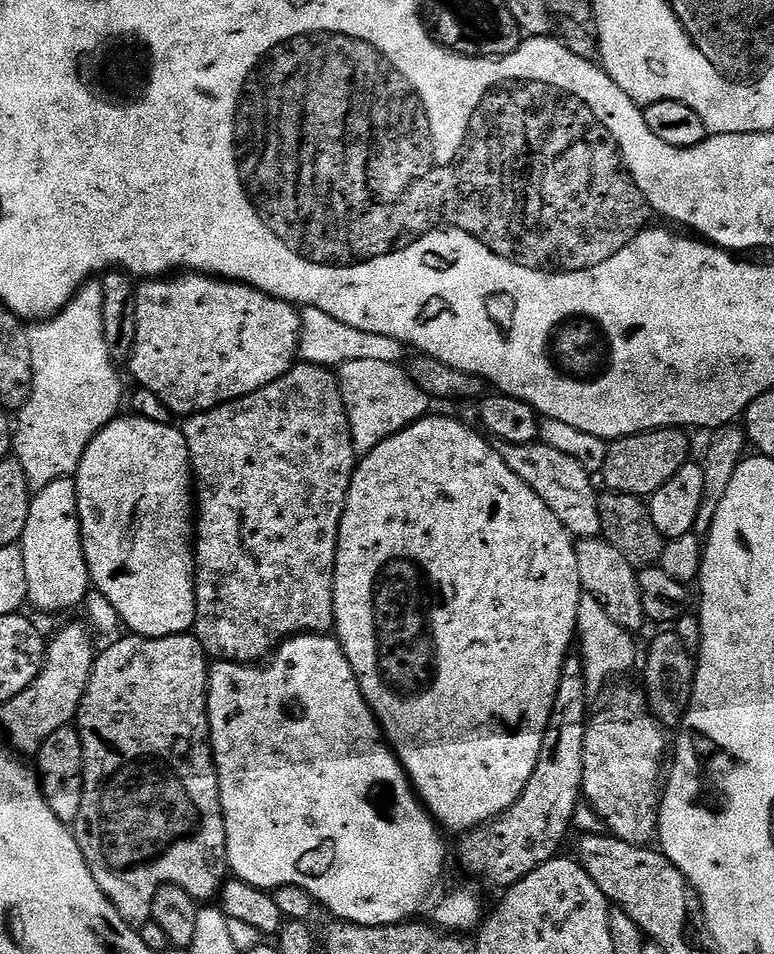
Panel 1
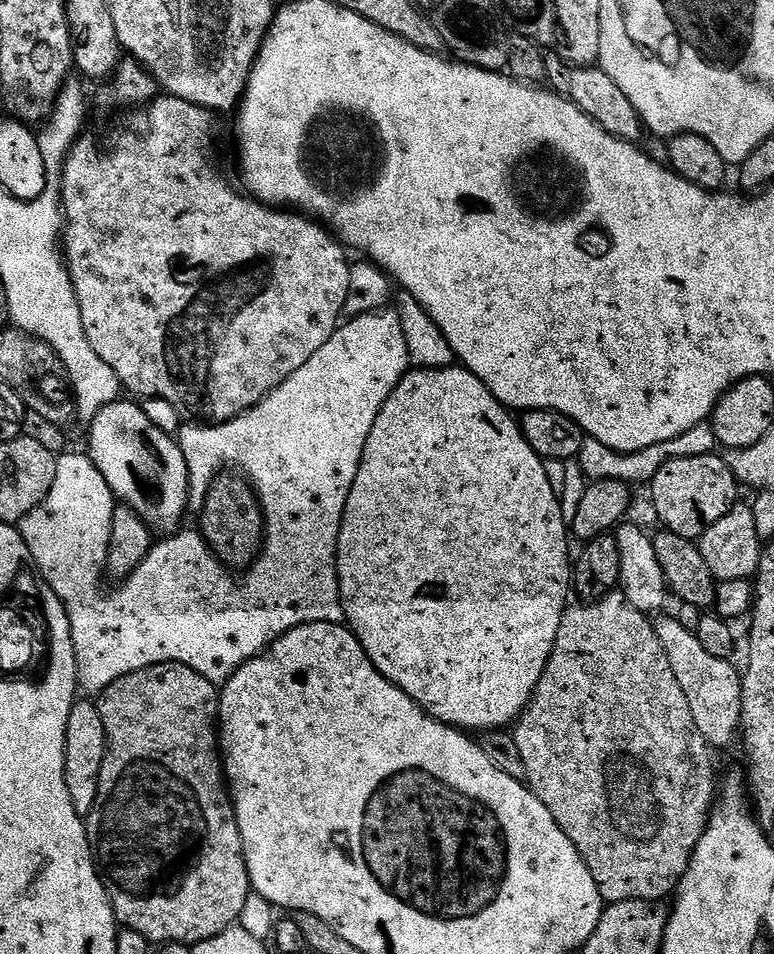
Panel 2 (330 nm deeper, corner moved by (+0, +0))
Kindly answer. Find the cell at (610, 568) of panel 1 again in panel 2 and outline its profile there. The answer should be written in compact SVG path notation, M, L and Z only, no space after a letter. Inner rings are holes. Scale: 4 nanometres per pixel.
M661 615L655 621L655 626L658 642L662 642L662 650L666 650L666 658L670 658L674 678L678 678L678 686L682 686L682 694L686 694L686 702L690 702L694 723L698 726L698 730L702 730L702 738L706 738L706 742L713 749L719 750L726 747L735 736L737 739L741 731L741 673L738 668L736 672L732 660L719 660L714 658L714 654L709 654L703 648L702 642L698 642L696 634L686 630L676 620L675 615Z

